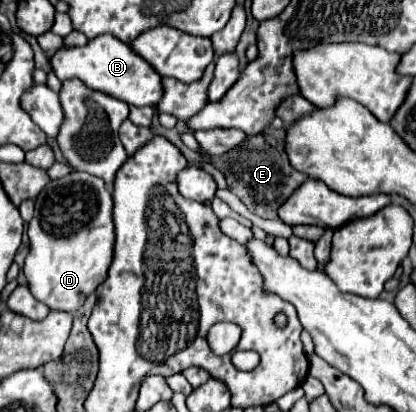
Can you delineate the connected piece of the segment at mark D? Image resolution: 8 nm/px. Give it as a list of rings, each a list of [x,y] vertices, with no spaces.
[[[83,171],[53,179],[35,199],[35,215],[27,235],[31,247],[23,271],[33,297],[55,311],[75,313],[87,295],[105,281],[113,261],[113,199],[105,181]]]

